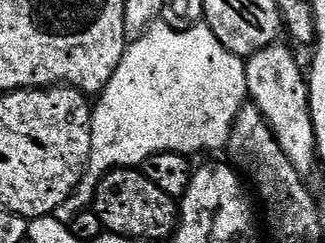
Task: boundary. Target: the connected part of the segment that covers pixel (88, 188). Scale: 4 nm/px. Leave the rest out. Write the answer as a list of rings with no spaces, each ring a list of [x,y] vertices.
[[[162,20],[153,22],[142,37],[127,43],[122,60],[94,102],[90,160],[84,178],[75,192],[61,204],[54,217],[65,224],[92,205],[98,184],[112,170],[143,167],[145,160],[158,152],[174,152],[195,156],[199,150],[223,151],[230,140],[234,120],[249,101],[246,84],[246,62],[230,52],[214,36],[207,24],[189,30],[175,30]]]

